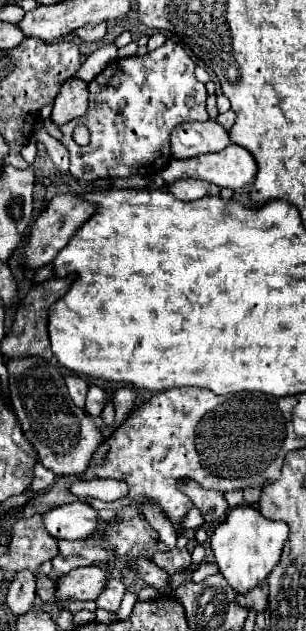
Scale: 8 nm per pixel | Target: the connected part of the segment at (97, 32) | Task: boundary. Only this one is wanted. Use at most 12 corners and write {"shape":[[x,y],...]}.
{"shape":[[105,23],[85,25],[75,31],[81,41],[101,41],[107,33]]}

